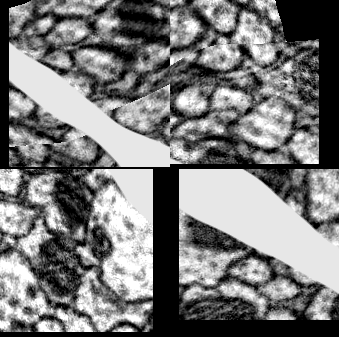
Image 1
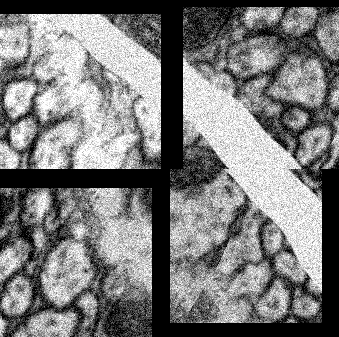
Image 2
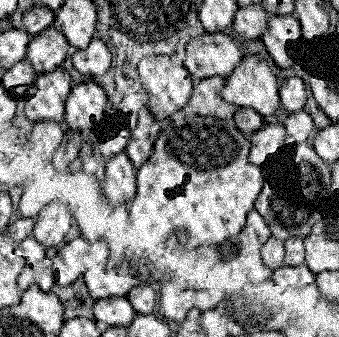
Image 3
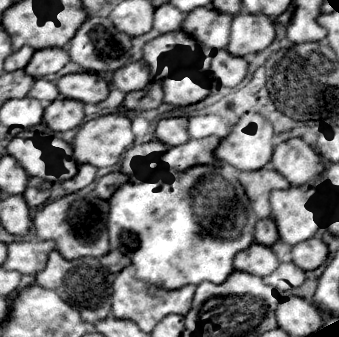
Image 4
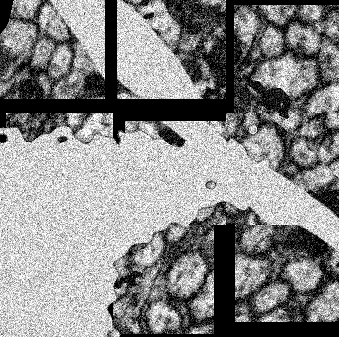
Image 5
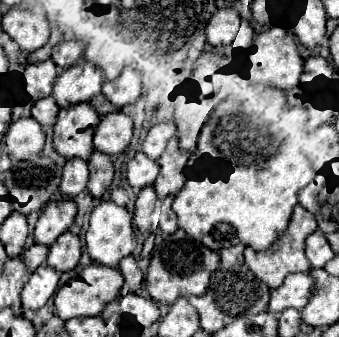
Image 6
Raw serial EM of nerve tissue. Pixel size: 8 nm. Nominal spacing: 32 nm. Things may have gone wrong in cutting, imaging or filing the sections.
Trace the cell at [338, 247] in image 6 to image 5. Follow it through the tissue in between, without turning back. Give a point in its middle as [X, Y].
[42, 51]

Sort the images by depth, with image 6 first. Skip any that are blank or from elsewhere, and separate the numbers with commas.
6, 1, 4, 2, 5, 3

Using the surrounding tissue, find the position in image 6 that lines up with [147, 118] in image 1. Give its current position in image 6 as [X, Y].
[120, 237]

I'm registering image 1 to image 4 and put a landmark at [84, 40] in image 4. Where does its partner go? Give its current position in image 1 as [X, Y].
[112, 13]

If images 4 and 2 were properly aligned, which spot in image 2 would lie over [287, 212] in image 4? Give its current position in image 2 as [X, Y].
[293, 89]

